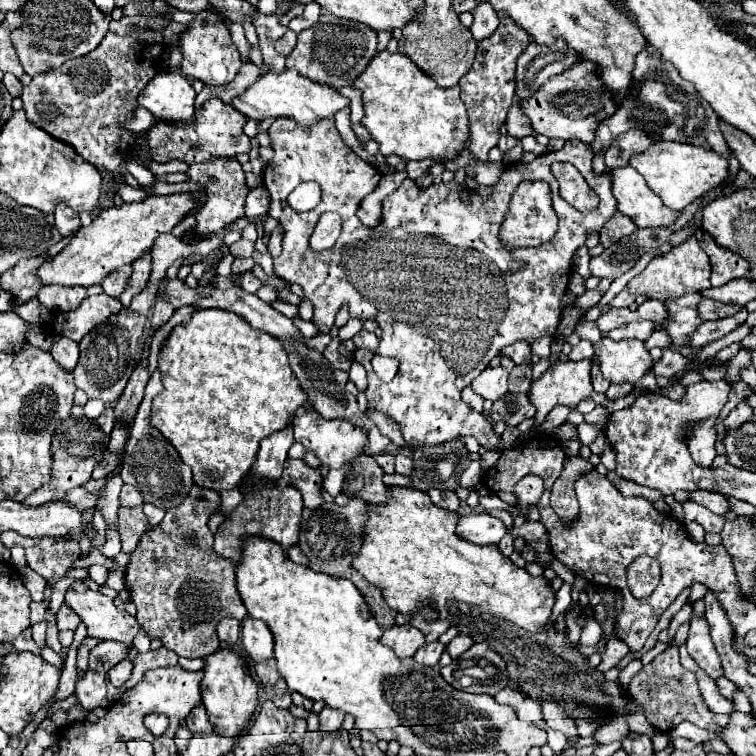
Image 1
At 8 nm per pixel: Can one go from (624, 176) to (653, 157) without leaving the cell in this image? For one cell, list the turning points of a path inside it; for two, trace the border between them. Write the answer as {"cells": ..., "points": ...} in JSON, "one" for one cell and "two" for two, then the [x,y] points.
{"cells":"two","points":[[628,166],[636,169],[644,177],[649,189],[655,195],[658,195],[667,207],[681,212]]}

